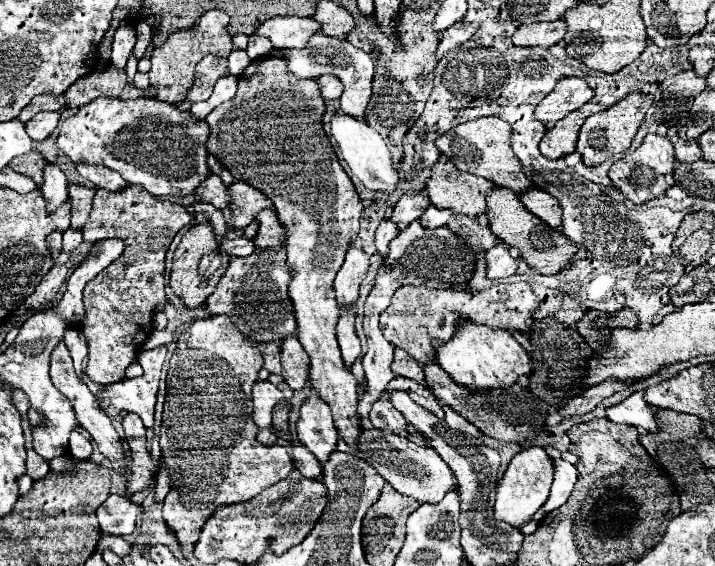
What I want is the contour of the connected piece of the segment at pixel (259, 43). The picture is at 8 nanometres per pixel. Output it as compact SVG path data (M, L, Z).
M252 37L252 39L248 41L246 53L248 53L250 59L264 57L264 55L268 55L270 51L272 51L272 45L270 45L270 41L268 41L266 37Z

